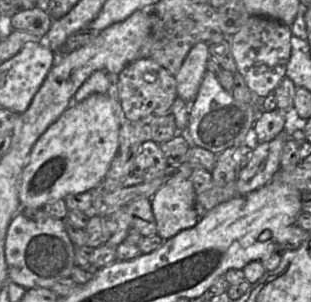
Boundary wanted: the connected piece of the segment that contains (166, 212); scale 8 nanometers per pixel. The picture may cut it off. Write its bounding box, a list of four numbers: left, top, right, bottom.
[150,177,196,240]

